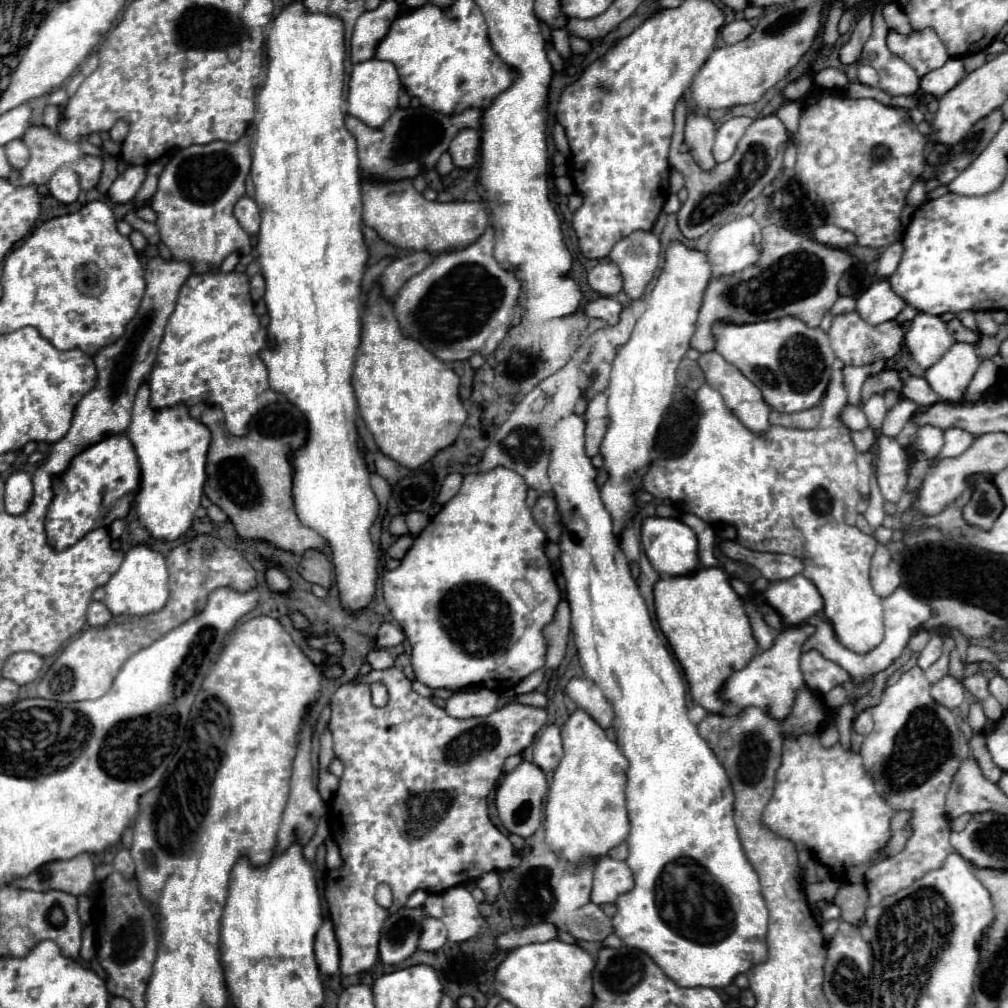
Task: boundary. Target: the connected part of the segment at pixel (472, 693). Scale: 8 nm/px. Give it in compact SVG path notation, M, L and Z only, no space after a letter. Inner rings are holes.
M488 688L480 690L464 690L454 692L446 700L446 712L452 718L478 718L478 716L490 716L496 710L498 694Z

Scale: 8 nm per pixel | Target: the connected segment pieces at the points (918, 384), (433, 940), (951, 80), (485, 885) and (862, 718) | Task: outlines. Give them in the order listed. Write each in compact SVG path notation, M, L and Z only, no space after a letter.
M900 370L900 376L904 380L904 388L900 390L902 398L908 398L912 402L916 402L918 406L932 406L934 402L938 402L938 394L934 394L934 390L928 386L928 382L924 378L912 376L908 370Z
M426 918L424 926L422 926L422 936L420 936L420 950L426 952L436 952L446 944L446 926L442 924L442 920L436 918Z
M950 58L946 66L922 76L922 90L932 96L942 96L964 78L962 58Z
M486 872L486 874L482 874L482 876L476 880L476 884L471 883L458 886L464 886L464 888L472 894L472 898L473 889L482 888L482 890L484 890L484 894L486 894L488 904L492 904L492 902L496 900L496 896L500 894L500 878L498 878L498 874L496 874L496 872Z
M862 712L862 714L854 720L854 730L856 730L858 734L862 734L862 736L870 734L870 732L872 732L872 726L874 726L874 722L872 722L872 716L870 716L868 712Z

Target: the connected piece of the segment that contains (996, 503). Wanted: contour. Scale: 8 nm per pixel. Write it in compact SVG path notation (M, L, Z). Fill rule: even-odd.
M974 476L970 482L974 486L974 494L970 504L964 508L964 518L972 526L988 530L994 518L998 518L1002 512L1002 500L998 498L992 482L988 482L988 476Z

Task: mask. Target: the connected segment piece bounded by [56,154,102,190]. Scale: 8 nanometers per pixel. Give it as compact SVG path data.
M84 154L84 156L80 156L78 162L66 162L66 164L58 166L56 170L59 168L71 168L74 170L78 174L78 178L80 178L82 190L92 190L92 188L96 188L96 184L99 182L102 161L98 157Z

